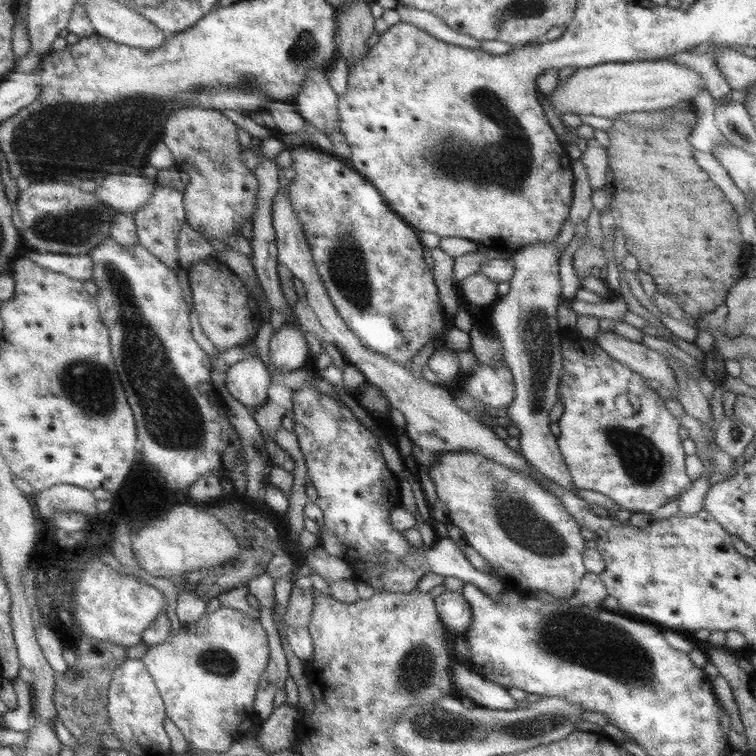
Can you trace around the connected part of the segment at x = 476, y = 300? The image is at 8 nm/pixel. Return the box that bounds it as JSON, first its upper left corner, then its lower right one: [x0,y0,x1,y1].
[458,272,498,304]

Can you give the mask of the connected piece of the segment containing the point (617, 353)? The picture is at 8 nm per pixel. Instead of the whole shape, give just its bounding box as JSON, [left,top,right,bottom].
[594,330,679,400]

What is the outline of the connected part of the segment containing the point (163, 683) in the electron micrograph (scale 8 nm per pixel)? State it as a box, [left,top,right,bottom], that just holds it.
[141,607,270,752]

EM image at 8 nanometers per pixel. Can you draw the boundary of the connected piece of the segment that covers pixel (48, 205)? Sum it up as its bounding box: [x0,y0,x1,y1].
[16,182,116,254]

